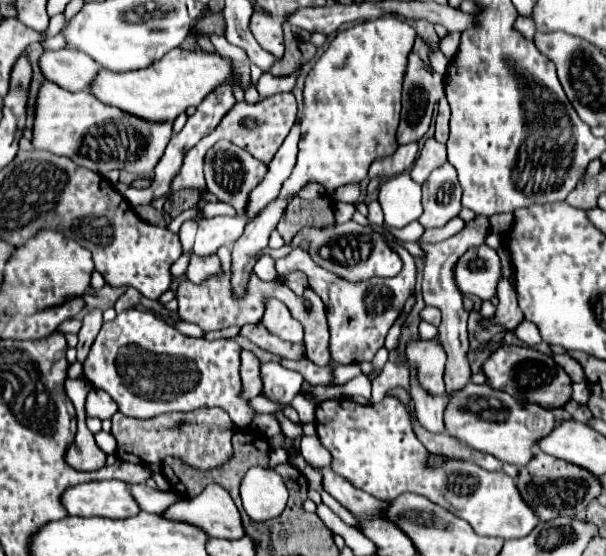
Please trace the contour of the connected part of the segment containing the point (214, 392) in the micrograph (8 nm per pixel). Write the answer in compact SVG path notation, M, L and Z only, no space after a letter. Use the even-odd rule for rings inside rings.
M128 309L120 315L116 315L114 321L104 323L90 355L84 361L84 377L90 381L92 387L106 391L116 399L120 411L124 415L148 419L170 411L194 411L198 407L222 407L230 419L236 423L236 427L248 427L254 411L248 407L248 401L240 397L240 347L232 339L218 339L218 341L206 341L196 337L186 337L168 323L164 323L160 317L136 309ZM126 345L140 345L142 349L156 353L156 355L172 355L173 357L186 357L196 363L196 371L200 371L200 379L196 379L196 387L192 391L186 391L184 395L176 395L176 399L162 401L162 399L148 399L140 395L132 395L128 385L124 383L120 371L118 371L118 349Z

